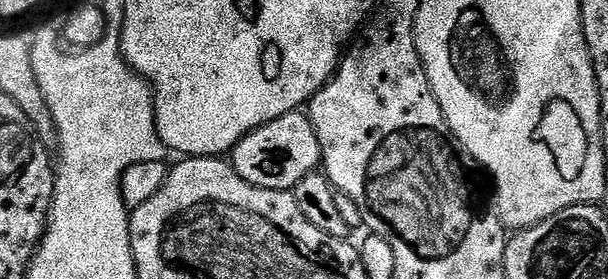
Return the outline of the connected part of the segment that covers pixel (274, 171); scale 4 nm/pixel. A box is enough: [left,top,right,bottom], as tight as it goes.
[232,111,322,191]

